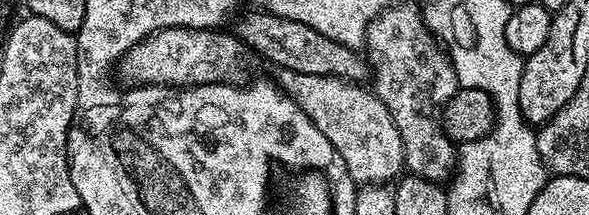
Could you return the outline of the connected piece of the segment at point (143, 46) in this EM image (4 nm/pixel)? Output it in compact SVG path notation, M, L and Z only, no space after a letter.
M160 28L128 49L117 65L117 73L130 86L145 84L192 87L225 83L237 74L246 55L243 43L233 34L219 29Z

